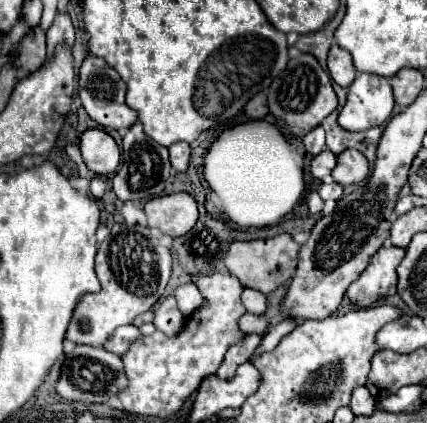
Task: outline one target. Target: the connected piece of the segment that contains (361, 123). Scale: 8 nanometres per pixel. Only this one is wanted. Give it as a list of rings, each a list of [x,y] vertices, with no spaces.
[[[358,74],[348,88],[348,98],[338,114],[338,124],[350,132],[382,126],[394,108],[392,86],[386,78]]]

